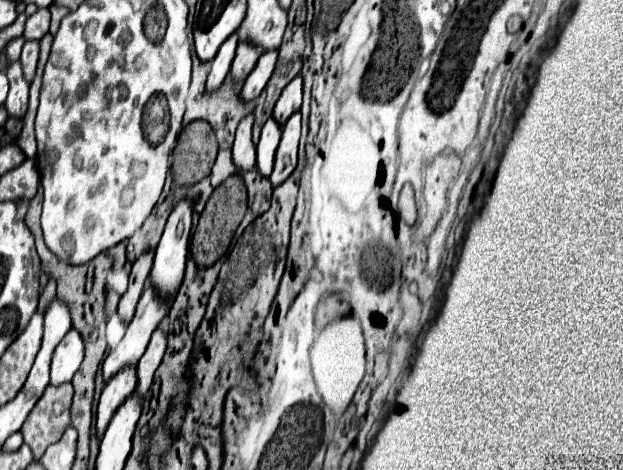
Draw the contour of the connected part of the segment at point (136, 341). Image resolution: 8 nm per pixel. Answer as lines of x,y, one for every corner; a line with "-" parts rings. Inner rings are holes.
147,280
145,290
141,294
141,300
137,304
137,312
123,336
123,340
111,348
111,352
107,354
107,358
103,360
103,380
107,382
111,376
115,376
115,372
119,372
119,368
127,368
131,364
137,364
139,358
143,356
151,334
155,332
155,328
159,326
159,322
167,316
171,304
163,304
151,282

